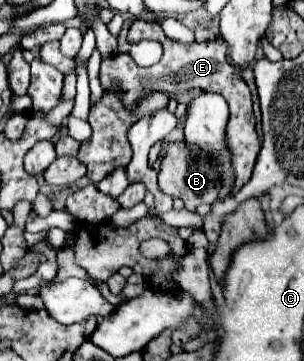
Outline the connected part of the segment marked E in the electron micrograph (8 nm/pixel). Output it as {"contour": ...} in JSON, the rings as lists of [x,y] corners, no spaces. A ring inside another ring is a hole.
{"contour":[[[134,20],[130,30],[128,30],[128,42],[136,44],[140,40],[156,40],[162,44],[162,60],[154,66],[140,68],[130,54],[116,54],[108,60],[102,60],[100,68],[100,82],[104,88],[110,88],[114,82],[120,84],[120,88],[126,92],[126,104],[134,104],[134,100],[140,98],[140,94],[146,94],[150,90],[160,90],[160,92],[178,92],[178,90],[210,90],[218,92],[226,98],[230,106],[230,120],[226,126],[226,146],[230,152],[230,162],[234,168],[236,176],[236,186],[242,186],[250,180],[258,150],[260,150],[260,138],[256,132],[256,118],[252,110],[252,94],[248,84],[242,80],[240,72],[236,70],[234,64],[228,62],[228,44],[222,38],[210,40],[210,42],[174,42],[168,36],[164,36],[162,28],[158,28],[156,22],[144,22],[144,20]]]}

